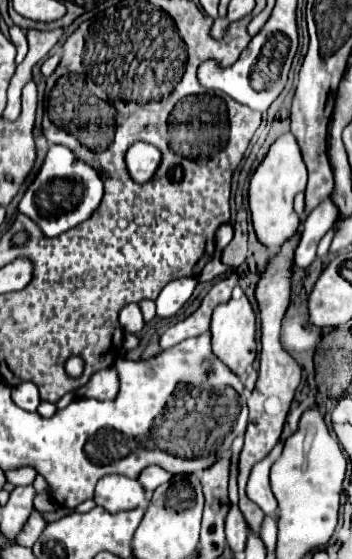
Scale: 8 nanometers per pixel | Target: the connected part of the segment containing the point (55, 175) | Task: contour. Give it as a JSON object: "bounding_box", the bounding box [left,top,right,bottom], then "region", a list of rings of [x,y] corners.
{"bounding_box":[19,146,103,236],"region":[[[49,146],[47,156],[35,176],[27,186],[19,210],[35,220],[45,236],[59,236],[69,228],[81,224],[91,216],[103,198],[103,182],[99,174],[85,162],[79,162],[65,146]]]}

